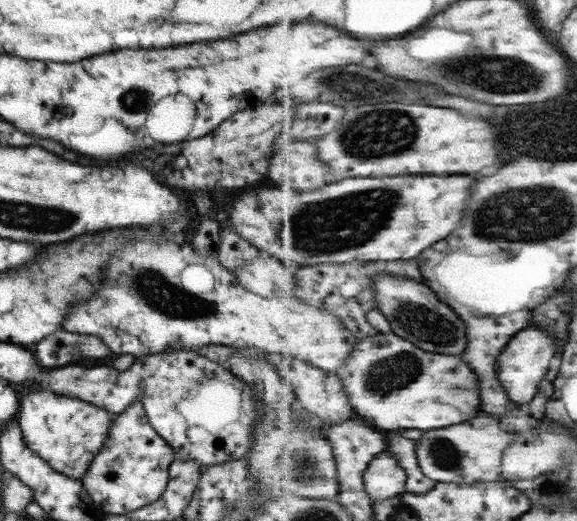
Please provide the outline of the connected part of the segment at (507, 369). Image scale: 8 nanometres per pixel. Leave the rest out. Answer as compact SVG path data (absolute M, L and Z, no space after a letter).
M544 328L520 331L520 334L504 347L503 353L497 360L496 368L500 375L501 385L514 403L527 407L529 402L537 396L541 383L546 380L550 365L553 364L553 358L561 354L558 339L554 339L554 335L550 335L549 330L544 330Z

